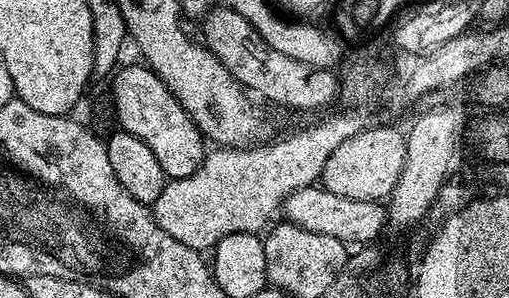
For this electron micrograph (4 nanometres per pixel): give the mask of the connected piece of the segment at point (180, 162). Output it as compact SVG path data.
M123 64L112 77L112 80L114 79L114 117L118 120L117 128L121 132L127 133L129 137L140 139L140 143L144 143L148 147L148 151L152 151L156 163L160 163L160 167L166 172L167 178L184 179L188 175L192 175L192 171L196 171L202 166L204 156L204 148L202 149L203 134L199 133L197 125L182 110L182 106L171 96L166 85L158 76L145 64L137 64L126 66Z

